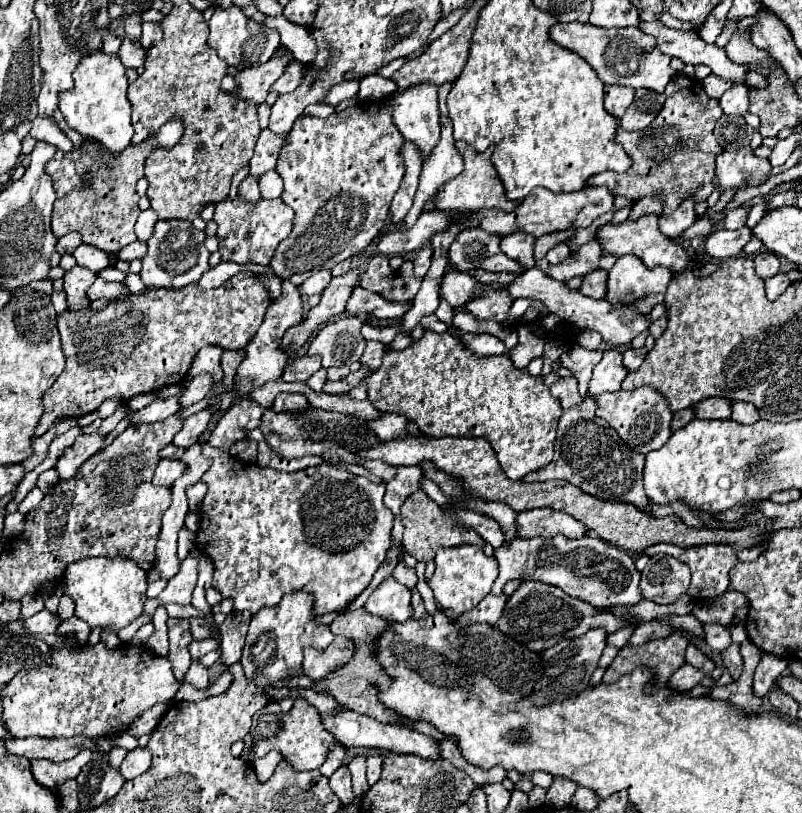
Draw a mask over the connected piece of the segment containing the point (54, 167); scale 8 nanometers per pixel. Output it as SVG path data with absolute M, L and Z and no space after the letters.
M174 117L166 121L160 131L138 143L128 145L120 155L112 155L108 149L98 149L94 139L84 139L80 147L68 153L56 151L46 163L46 173L52 177L56 191L56 203L52 213L52 231L56 237L64 237L70 231L84 235L84 243L100 247L106 253L118 253L128 243L136 241L134 225L140 215L136 183L144 177L144 165L154 149L170 149L184 135L182 119Z

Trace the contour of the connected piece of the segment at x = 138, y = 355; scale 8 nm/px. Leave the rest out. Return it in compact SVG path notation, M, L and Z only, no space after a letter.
M244 271L208 291L198 285L182 289L146 287L138 295L108 303L104 309L66 309L58 315L66 369L44 395L44 415L34 437L42 437L58 419L96 411L104 399L128 401L140 393L180 385L204 345L220 345L232 351L246 347L262 325L268 305L266 287Z

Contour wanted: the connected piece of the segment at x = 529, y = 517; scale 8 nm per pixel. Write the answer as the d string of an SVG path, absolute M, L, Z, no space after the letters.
M530 509L522 511L516 517L516 529L518 537L530 539L530 537L554 537L554 535L566 535L570 539L586 537L588 529L578 523L574 517L554 511L554 509Z

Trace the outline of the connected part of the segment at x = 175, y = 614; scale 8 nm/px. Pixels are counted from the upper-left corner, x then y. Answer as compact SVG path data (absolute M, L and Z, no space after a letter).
M161 603L167 610L168 616L172 618L187 619L196 617L196 608L190 605L180 605L175 603Z

